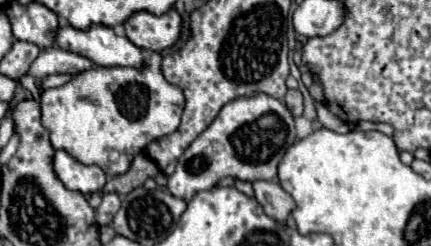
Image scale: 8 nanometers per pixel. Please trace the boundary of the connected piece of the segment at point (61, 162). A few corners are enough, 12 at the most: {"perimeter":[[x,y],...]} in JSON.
{"perimeter":[[64,149],[54,151],[54,173],[66,189],[90,195],[106,173]]}

